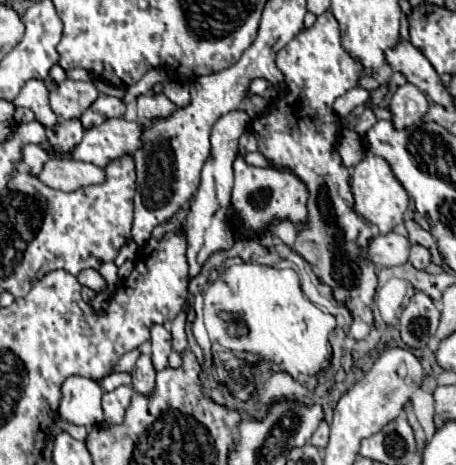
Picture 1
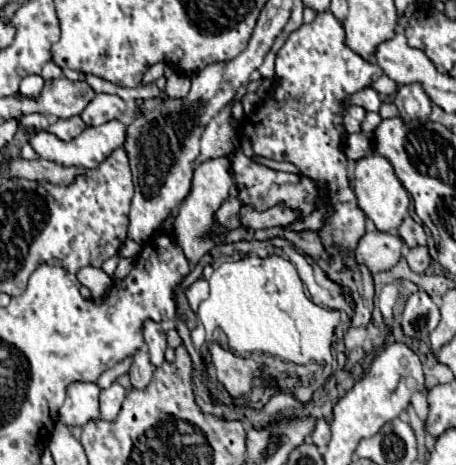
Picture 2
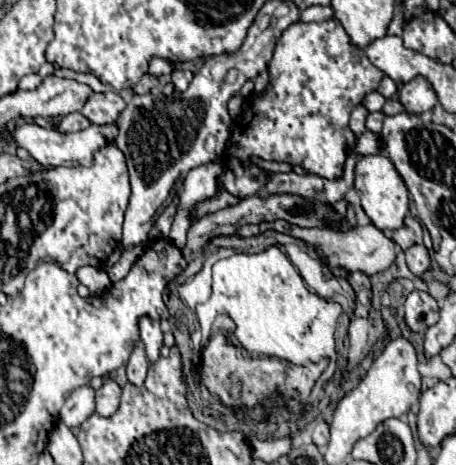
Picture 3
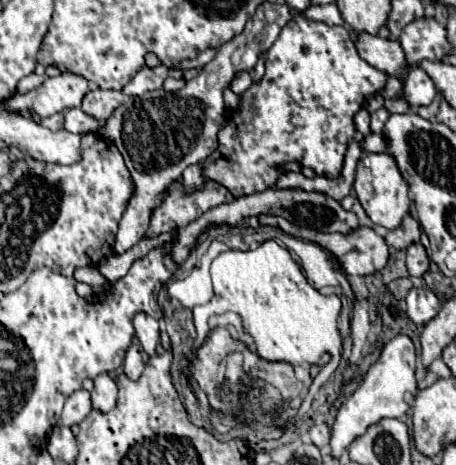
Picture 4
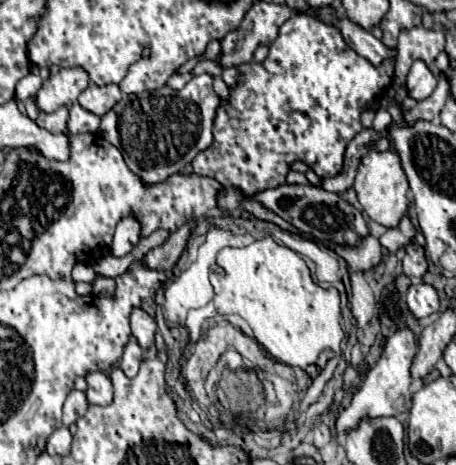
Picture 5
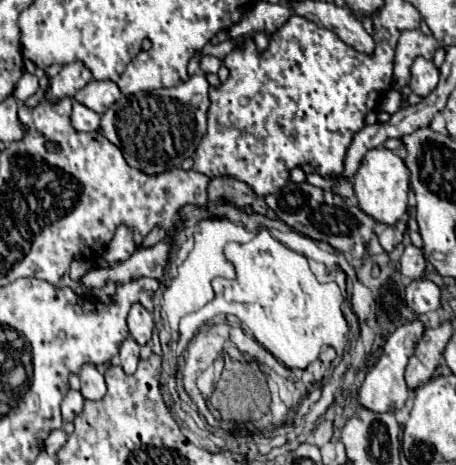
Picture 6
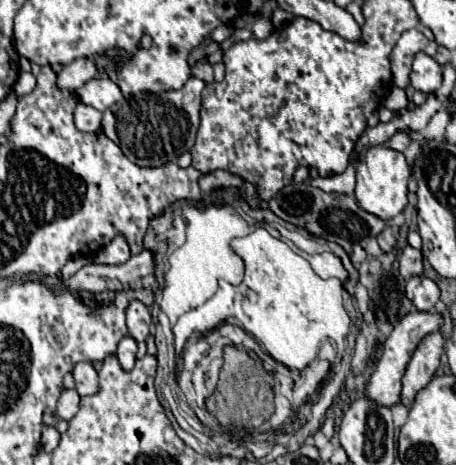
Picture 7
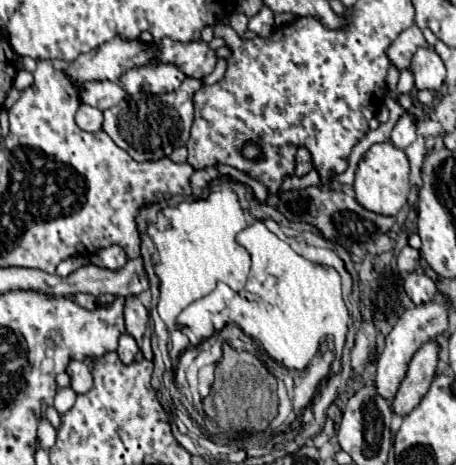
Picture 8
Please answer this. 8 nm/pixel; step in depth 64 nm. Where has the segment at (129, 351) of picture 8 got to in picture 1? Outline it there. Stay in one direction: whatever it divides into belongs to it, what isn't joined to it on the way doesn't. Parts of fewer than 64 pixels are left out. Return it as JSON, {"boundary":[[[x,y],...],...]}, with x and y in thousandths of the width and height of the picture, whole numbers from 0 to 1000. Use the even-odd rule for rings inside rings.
{"boundary":[[[311,744],[307,753],[311,753],[307,770],[298,774],[298,787],[289,796],[289,830],[298,834],[298,843],[333,843],[338,817],[342,817],[342,796],[325,766],[325,744]]]}

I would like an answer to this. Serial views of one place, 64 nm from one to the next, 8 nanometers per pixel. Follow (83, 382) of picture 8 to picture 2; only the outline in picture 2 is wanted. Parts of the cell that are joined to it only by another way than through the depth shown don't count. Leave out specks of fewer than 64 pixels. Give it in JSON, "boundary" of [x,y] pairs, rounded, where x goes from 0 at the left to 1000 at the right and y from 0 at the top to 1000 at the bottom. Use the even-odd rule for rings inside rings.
{"boundary":[[[246,822],[241,834],[219,843],[219,899],[224,903],[250,903],[268,877],[276,852],[276,834],[268,834],[259,822]]]}

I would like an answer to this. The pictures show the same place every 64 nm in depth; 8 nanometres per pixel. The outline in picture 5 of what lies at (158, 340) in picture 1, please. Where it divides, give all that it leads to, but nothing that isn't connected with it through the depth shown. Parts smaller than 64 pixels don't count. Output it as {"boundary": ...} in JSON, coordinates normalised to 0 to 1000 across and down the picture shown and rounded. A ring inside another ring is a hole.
{"boundary":[[[294,662],[285,675],[285,701],[289,701],[289,723],[303,731],[311,748],[325,748],[338,740],[342,688],[329,675],[320,675],[307,662]]]}

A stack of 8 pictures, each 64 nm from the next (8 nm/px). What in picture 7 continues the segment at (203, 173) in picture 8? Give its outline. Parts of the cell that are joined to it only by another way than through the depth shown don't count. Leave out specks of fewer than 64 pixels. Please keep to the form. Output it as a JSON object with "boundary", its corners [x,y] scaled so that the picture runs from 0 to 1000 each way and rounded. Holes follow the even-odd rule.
{"boundary":[[[469,366],[469,370],[456,370],[456,374],[443,374],[434,383],[434,400],[443,409],[443,417],[461,417],[465,409],[474,404],[487,404],[487,400],[531,400],[531,387],[526,378],[513,378],[513,374],[500,374],[496,366]]]}

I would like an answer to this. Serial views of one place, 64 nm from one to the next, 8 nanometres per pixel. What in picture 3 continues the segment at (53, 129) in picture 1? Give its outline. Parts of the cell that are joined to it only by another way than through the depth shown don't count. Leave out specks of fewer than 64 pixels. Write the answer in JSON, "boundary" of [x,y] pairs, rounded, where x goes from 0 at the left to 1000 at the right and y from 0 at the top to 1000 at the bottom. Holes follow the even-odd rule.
{"boundary":[[[158,241],[158,245],[136,249],[136,262],[132,262],[127,280],[132,280],[132,284],[171,284],[171,280],[180,275],[175,267],[184,267],[184,262],[197,267],[197,258],[184,254],[175,241]]]}

